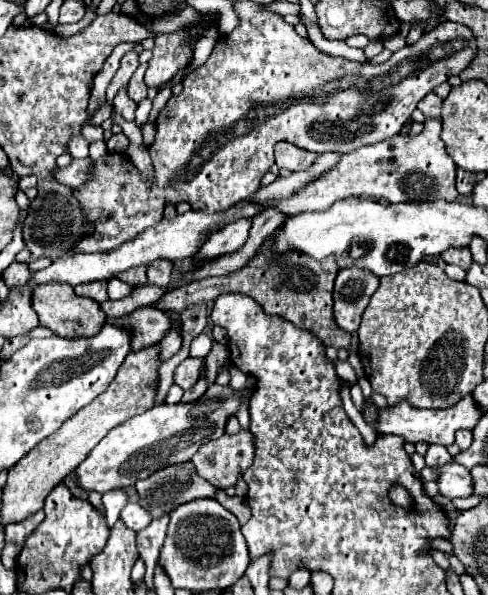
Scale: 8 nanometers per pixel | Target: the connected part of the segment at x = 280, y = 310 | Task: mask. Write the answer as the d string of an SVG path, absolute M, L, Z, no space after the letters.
M285 252L285 256L277 256L277 260L273 260L273 264L269 264L269 260L265 260L265 256L261 256L261 260L257 260L257 264L253 264L253 268L243 268L239 274L233 272L233 274L227 274L221 278L205 278L205 280L197 280L187 286L175 288L175 290L167 292L155 304L155 308L161 312L181 314L191 304L209 302L209 300L215 300L217 296L229 294L229 292L243 292L243 294L251 296L253 300L257 300L267 314L281 316L281 318L289 320L291 324L295 324L297 328L305 328L305 330L313 332L325 346L333 346L337 350L345 348L349 352L349 364L355 368L357 376L363 378L363 366L361 366L359 358L355 358L355 352L351 350L351 336L347 332L343 332L333 318L333 282L335 282L337 272L339 272L339 268L337 268L337 262L333 260L333 256L329 260L313 260L311 256L303 256L303 252Z

